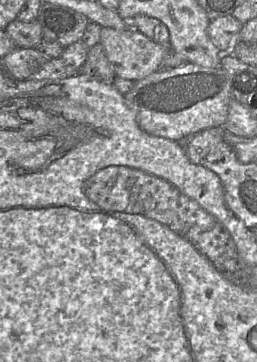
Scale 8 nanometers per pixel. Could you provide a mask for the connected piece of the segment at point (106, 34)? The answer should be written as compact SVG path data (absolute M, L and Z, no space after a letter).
M102 27L100 43L105 49L107 59L116 76L134 82L158 71L166 53L172 52L169 51L169 48L154 42L140 31L129 27L124 30Z

